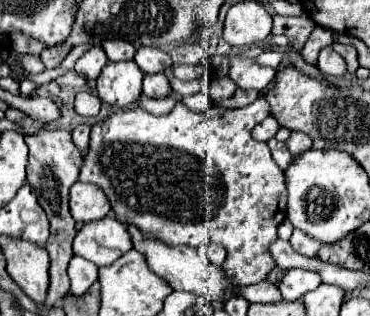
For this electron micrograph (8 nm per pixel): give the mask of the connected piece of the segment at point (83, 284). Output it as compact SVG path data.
M73 256L73 262L69 262L67 274L71 278L71 294L81 298L97 280L97 266L81 256Z

